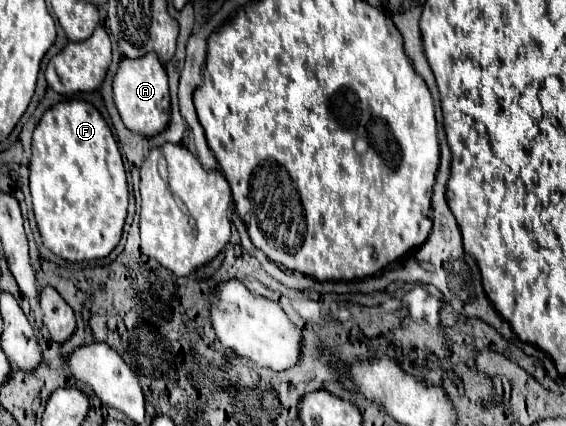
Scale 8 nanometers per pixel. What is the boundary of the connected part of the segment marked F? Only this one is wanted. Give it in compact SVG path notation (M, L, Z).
M68 100L44 112L32 138L30 192L42 242L56 256L70 262L82 262L104 258L116 248L122 236L128 208L126 172L112 130L90 102Z

